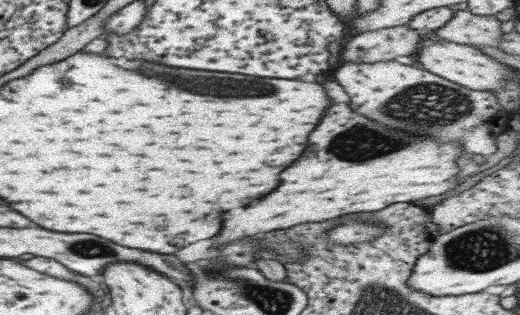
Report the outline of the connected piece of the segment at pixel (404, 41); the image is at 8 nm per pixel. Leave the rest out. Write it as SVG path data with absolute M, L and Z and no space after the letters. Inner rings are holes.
M407 24L353 36L341 52L343 62L387 62L397 56L411 56L421 34Z

